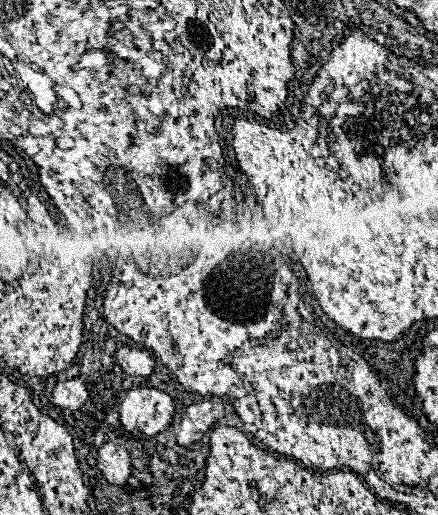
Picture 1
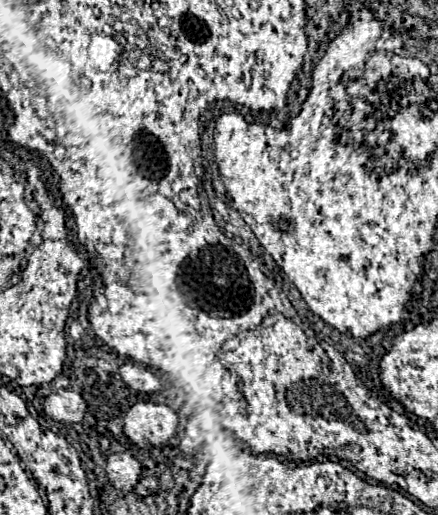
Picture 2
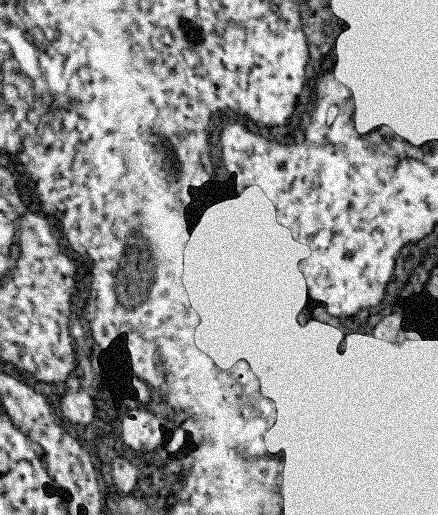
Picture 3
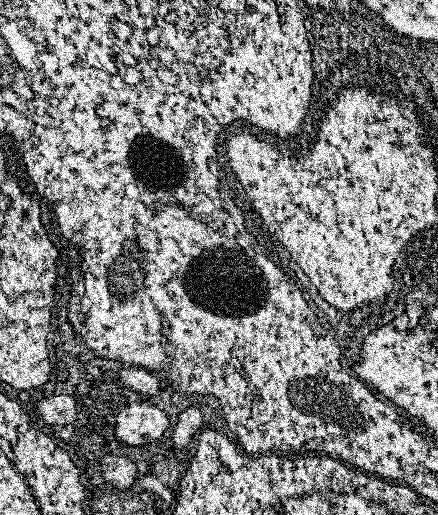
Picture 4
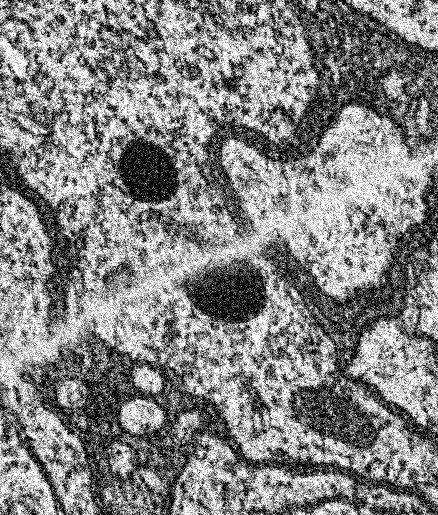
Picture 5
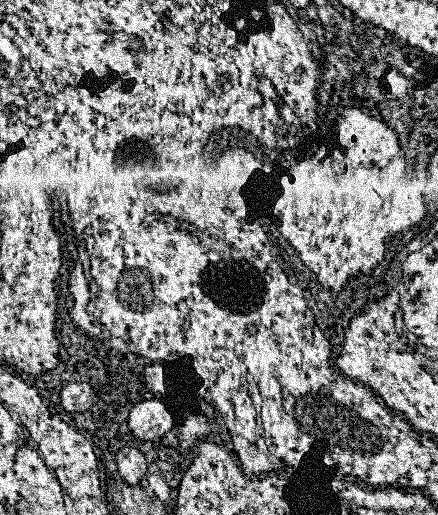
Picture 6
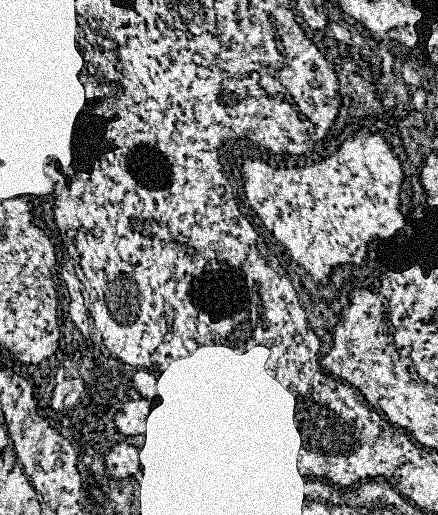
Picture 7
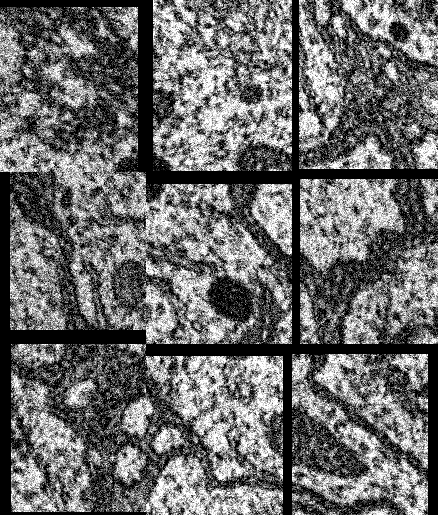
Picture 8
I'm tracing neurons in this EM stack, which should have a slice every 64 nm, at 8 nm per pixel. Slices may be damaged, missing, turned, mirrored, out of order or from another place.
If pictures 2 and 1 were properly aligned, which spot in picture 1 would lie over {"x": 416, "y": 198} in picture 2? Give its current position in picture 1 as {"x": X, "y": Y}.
{"x": 425, "y": 219}

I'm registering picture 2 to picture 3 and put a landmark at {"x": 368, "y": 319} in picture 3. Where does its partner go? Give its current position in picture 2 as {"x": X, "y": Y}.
{"x": 377, "y": 332}

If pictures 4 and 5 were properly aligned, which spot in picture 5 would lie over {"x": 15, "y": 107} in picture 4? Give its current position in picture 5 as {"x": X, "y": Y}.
{"x": 12, "y": 117}

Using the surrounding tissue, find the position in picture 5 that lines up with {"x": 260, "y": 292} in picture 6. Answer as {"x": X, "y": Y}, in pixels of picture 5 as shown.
{"x": 254, "y": 294}

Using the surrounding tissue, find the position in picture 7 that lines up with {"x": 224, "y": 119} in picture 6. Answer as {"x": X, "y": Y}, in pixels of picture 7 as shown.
{"x": 231, "y": 125}

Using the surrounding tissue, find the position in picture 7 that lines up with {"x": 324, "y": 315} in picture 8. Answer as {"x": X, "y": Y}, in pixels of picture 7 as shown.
{"x": 309, "y": 301}

